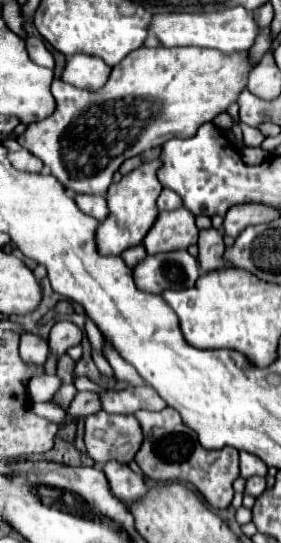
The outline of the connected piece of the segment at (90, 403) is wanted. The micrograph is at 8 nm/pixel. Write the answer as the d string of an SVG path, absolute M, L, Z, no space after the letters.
M81 391L75 395L75 399L71 401L71 405L67 407L67 415L71 415L73 419L83 419L91 413L97 413L101 409L99 405L99 397L95 393L89 393L89 391Z

